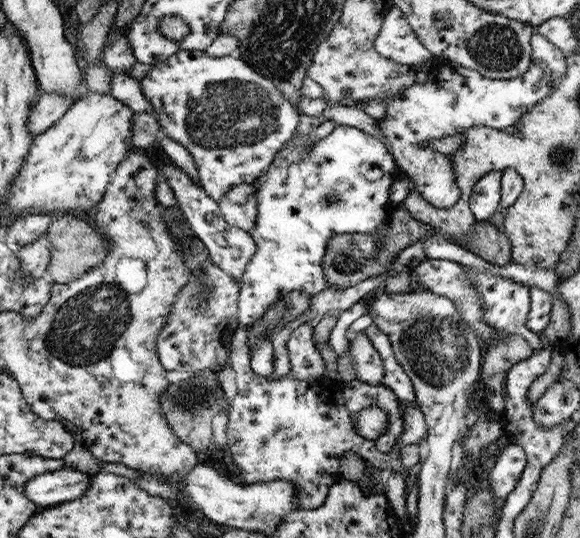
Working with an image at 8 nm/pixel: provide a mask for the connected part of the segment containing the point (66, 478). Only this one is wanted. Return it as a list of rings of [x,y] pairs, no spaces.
[[[61,469],[37,475],[26,484],[26,496],[41,508],[78,499],[90,487],[91,474]]]

